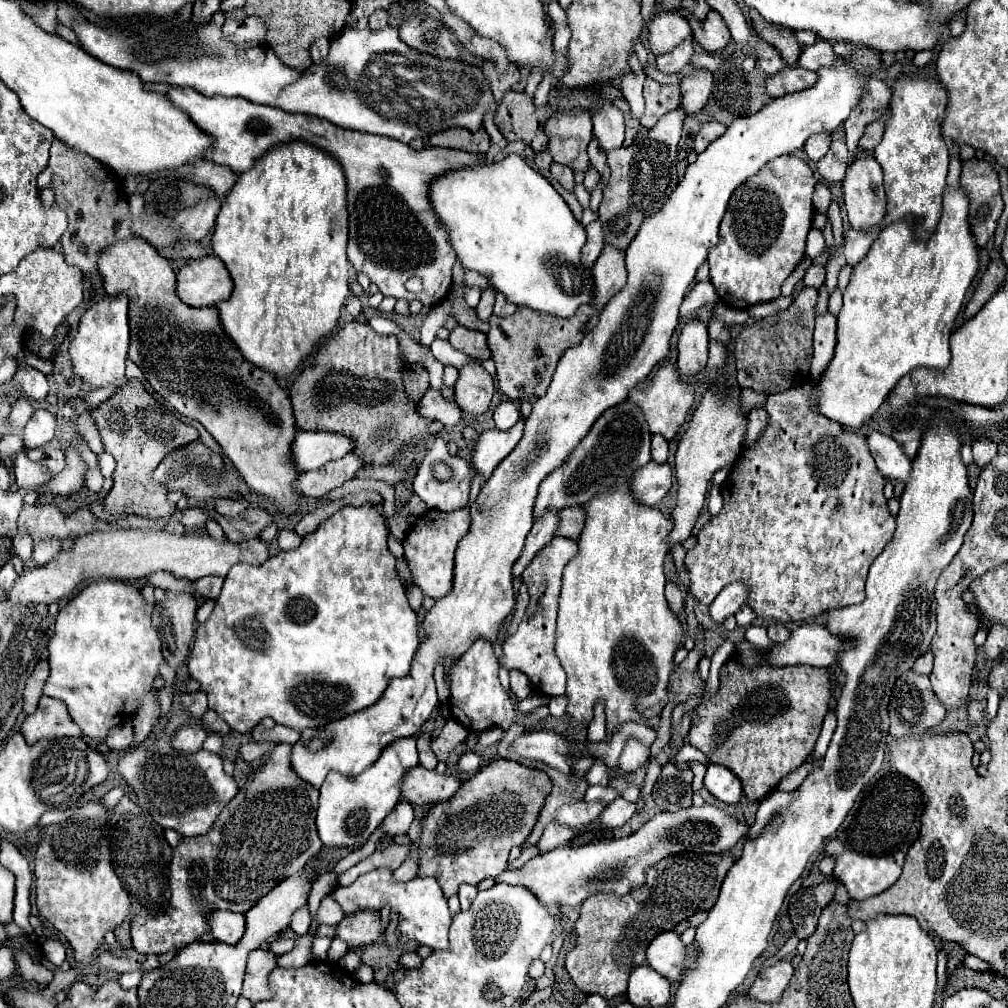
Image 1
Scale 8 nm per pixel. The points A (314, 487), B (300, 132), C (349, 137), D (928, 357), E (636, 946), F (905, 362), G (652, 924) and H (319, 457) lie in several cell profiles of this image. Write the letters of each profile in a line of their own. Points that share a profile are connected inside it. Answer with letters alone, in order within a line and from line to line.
A
B C
D F
E G
H

